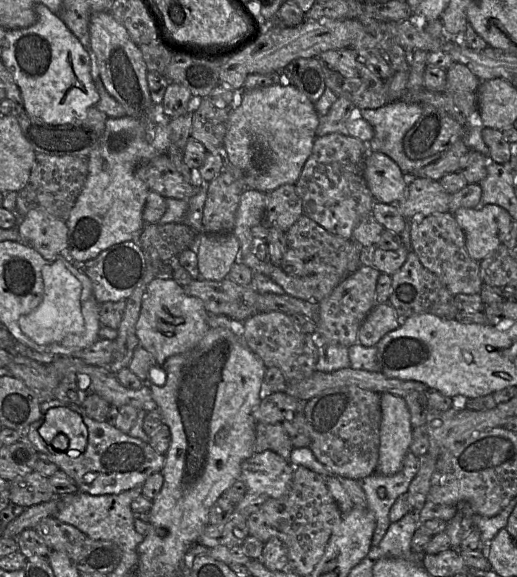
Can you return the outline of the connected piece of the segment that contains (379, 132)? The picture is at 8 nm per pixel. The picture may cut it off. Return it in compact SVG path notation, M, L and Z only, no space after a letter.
M403 100L389 102L377 109L360 110L361 118L368 121L374 129L374 136L367 143L368 152L381 152L387 155L400 167L401 171L408 178L413 177L412 175L421 168L437 161L442 156L442 153L437 153L420 160L412 160L407 157L403 149L403 139L405 134L419 120L419 118L422 116L422 113L423 110L420 104Z

